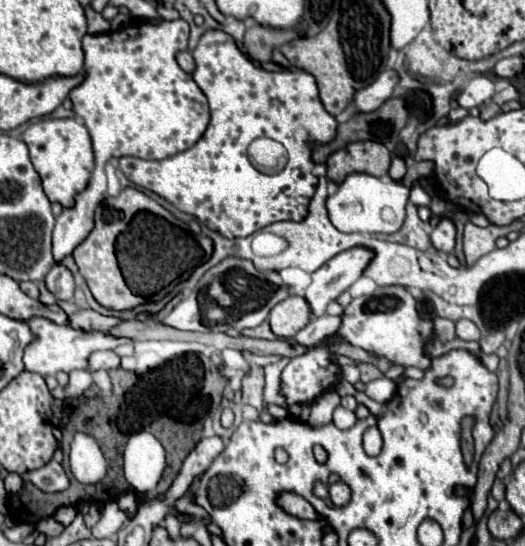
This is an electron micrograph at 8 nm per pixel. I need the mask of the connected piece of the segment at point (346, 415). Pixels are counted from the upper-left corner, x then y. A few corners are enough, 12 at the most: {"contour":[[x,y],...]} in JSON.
{"contour":[[344,406],[334,410],[334,424],[348,430],[356,424],[356,414]]}

